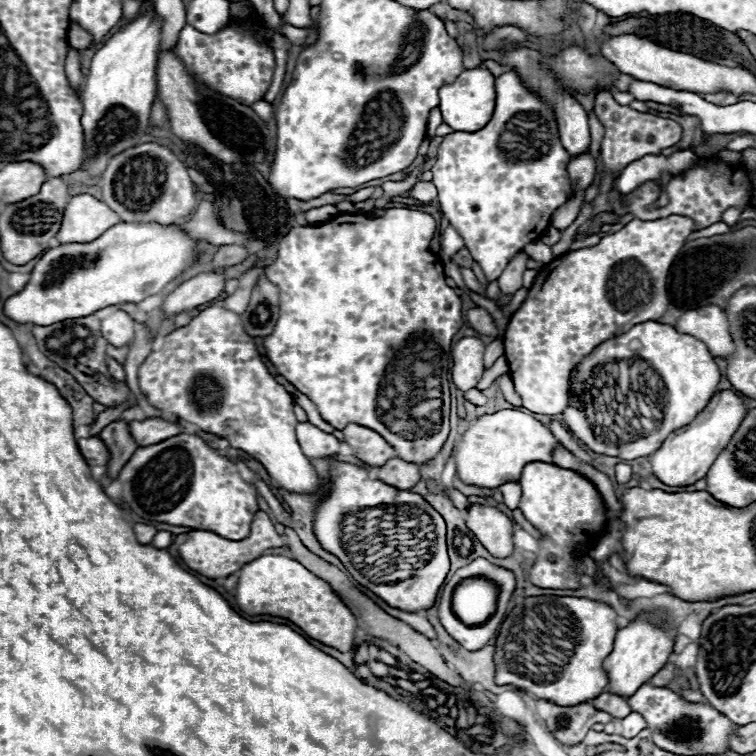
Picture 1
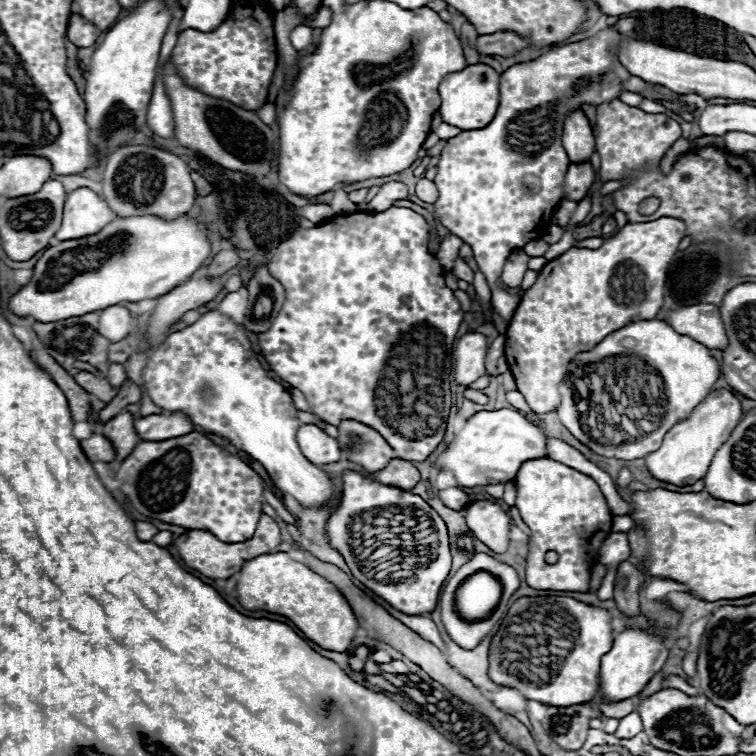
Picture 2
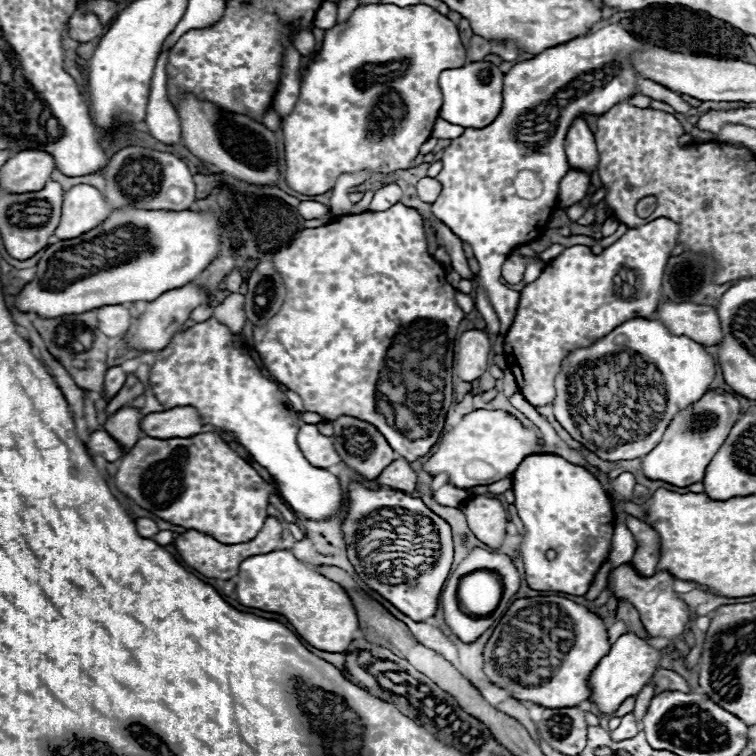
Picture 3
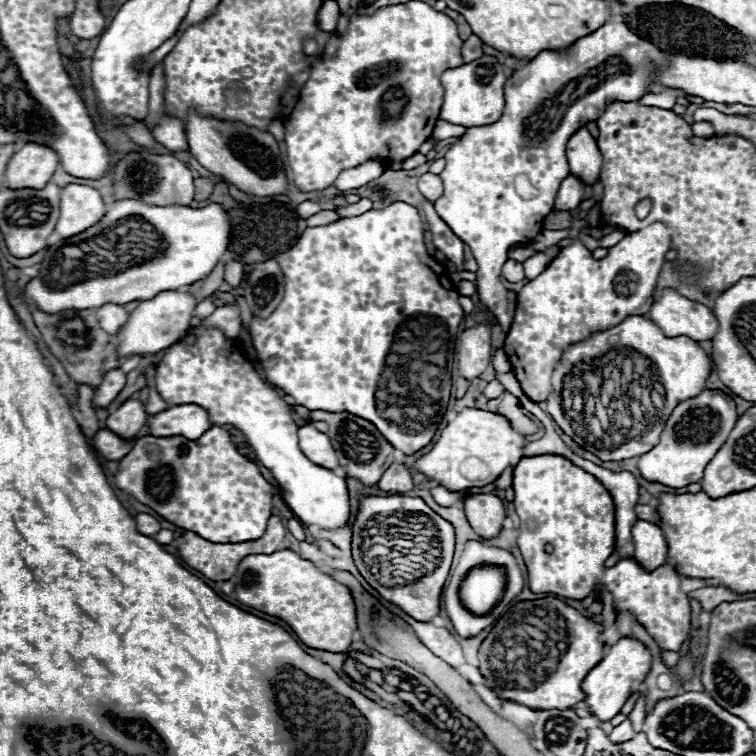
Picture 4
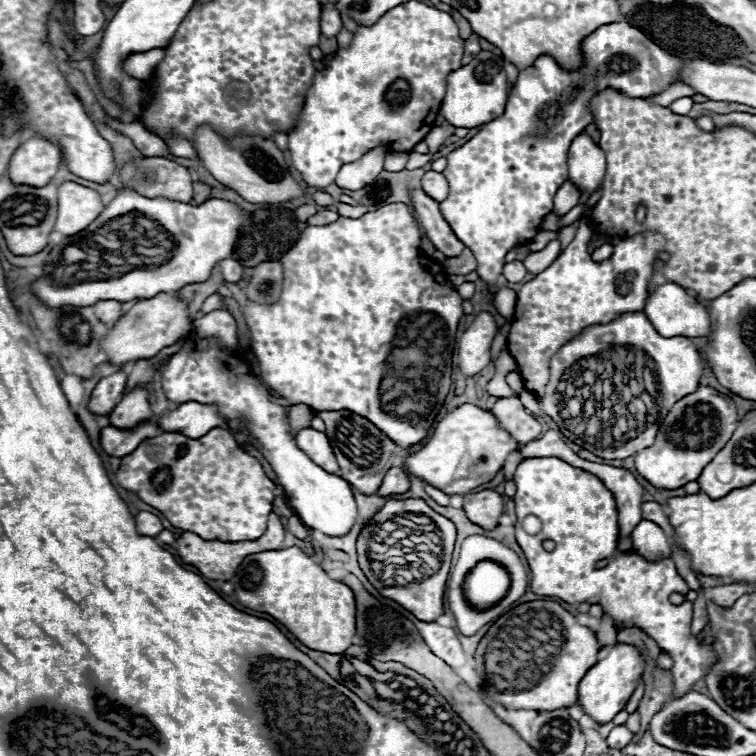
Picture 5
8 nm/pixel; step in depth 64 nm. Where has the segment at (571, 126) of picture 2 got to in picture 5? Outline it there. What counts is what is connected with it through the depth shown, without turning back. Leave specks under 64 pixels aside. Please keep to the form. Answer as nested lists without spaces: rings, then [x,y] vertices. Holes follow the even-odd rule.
[[[582,132],[578,134],[568,152],[568,170],[570,180],[582,190],[592,194],[604,180],[606,172],[606,158],[604,152],[592,142],[592,138]]]

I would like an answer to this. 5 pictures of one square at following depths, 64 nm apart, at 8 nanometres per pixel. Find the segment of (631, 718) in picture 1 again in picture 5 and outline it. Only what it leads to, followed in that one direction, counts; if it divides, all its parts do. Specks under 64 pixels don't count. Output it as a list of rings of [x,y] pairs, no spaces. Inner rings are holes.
[[[620,724],[620,726],[616,726],[616,728],[608,734],[606,742],[608,742],[612,748],[622,748],[624,744],[632,742],[632,738],[634,738],[634,732],[630,732],[626,724]]]

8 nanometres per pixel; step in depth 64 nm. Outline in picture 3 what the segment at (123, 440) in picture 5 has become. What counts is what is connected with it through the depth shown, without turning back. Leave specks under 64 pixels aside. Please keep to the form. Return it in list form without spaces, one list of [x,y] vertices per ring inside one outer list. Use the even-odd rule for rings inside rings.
[[[98,430],[98,432],[94,432],[90,438],[88,438],[88,442],[86,442],[86,448],[88,448],[88,452],[90,452],[90,456],[102,456],[104,460],[108,460],[108,462],[114,462],[114,460],[118,460],[118,458],[122,458],[122,448],[120,448],[120,444],[116,444],[116,440],[112,440],[104,430]]]

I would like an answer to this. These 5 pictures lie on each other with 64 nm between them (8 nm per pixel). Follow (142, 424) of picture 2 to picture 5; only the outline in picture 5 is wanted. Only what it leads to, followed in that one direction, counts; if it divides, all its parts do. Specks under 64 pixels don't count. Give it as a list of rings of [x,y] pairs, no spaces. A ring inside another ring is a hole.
[[[180,404],[176,410],[158,418],[156,424],[160,432],[178,432],[188,438],[200,438],[214,426],[226,426],[216,416],[216,408],[208,408],[208,404]]]

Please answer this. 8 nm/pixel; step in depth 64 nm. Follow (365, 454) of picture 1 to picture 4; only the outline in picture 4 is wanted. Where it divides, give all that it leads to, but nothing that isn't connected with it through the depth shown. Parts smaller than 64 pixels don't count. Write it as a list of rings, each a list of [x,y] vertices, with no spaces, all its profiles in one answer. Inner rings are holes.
[[[312,410],[310,420],[322,420],[330,426],[330,438],[334,444],[334,450],[340,458],[340,466],[344,468],[346,476],[358,478],[362,484],[366,486],[374,486],[378,484],[384,468],[386,468],[386,458],[394,452],[392,444],[388,444],[388,440],[376,430],[376,426],[364,418],[352,416],[348,412],[340,412],[340,414],[330,414],[330,412],[320,412],[320,410]]]

